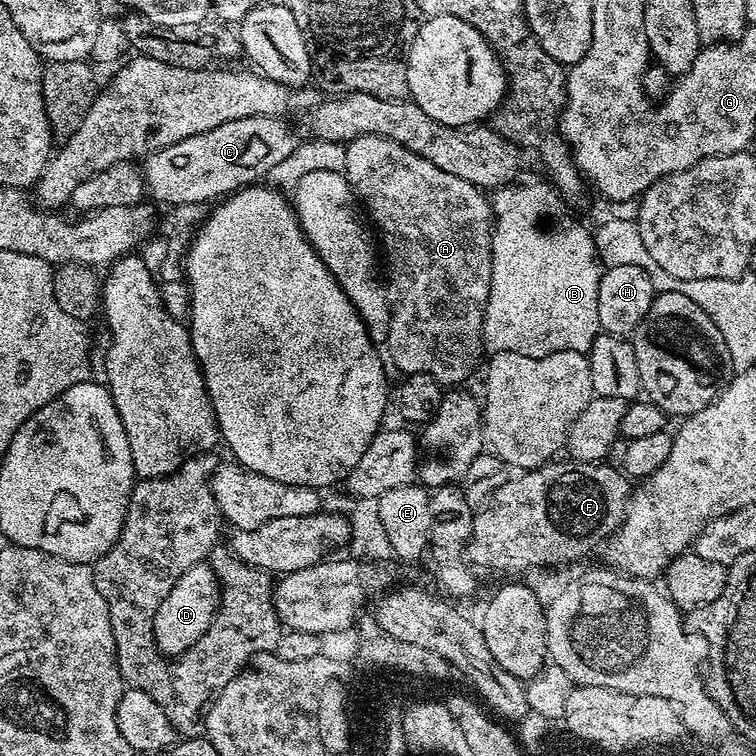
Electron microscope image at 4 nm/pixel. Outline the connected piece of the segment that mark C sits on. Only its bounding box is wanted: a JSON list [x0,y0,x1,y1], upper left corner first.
[142,116,298,206]

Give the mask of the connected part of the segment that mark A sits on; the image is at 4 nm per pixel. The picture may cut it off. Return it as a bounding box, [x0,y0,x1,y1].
[343,136,494,386]

